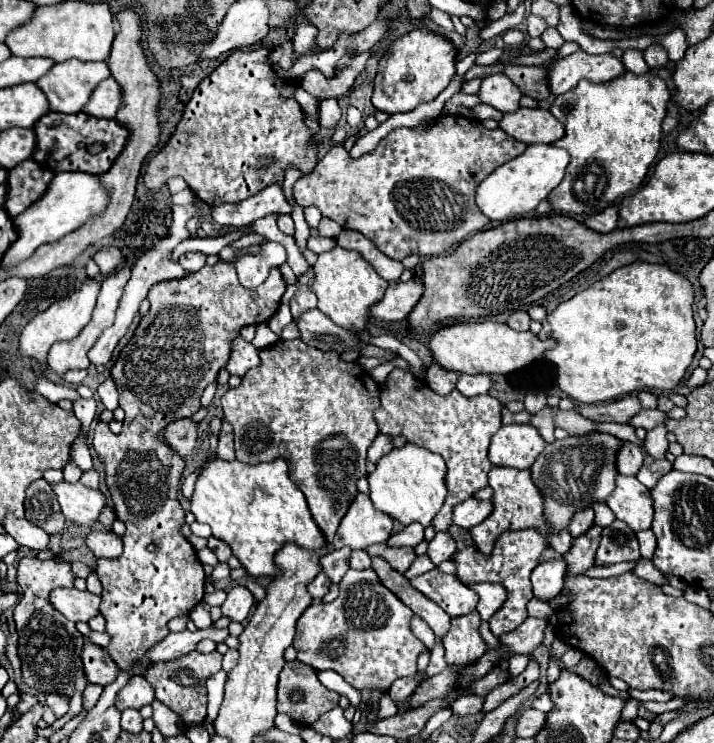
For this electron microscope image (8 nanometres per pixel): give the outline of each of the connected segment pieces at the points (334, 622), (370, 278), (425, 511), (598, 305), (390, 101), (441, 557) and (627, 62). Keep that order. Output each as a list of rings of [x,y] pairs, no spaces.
[[[350,569],[340,581],[340,595],[330,603],[310,605],[296,623],[294,649],[298,661],[316,671],[332,669],[354,689],[388,689],[394,679],[414,675],[416,659],[426,649],[410,631],[412,611],[390,593],[372,569]]]
[[[334,247],[332,251],[320,253],[314,271],[316,277],[312,291],[318,295],[318,309],[326,317],[330,317],[336,325],[354,335],[366,331],[370,307],[382,299],[388,283],[374,271],[374,267],[358,251],[348,251],[342,247]]]
[[[408,443],[402,449],[394,449],[376,463],[376,469],[368,475],[370,483],[370,501],[382,513],[388,513],[392,519],[402,525],[418,521],[422,527],[428,527],[434,515],[442,509],[446,489],[446,463],[440,455]]]
[[[634,261],[626,267],[620,267],[616,271],[612,271],[608,277],[596,281],[592,287],[588,287],[586,291],[574,295],[572,299],[560,303],[544,321],[542,321],[542,331],[538,333],[538,337],[550,337],[556,341],[556,345],[544,353],[546,361],[552,361],[556,365],[556,385],[560,387],[560,391],[564,391],[568,397],[592,405],[592,403],[604,403],[604,401],[614,401],[620,399],[620,395],[630,395],[634,391],[644,391],[644,389],[674,389],[680,379],[684,377],[688,365],[692,363],[692,357],[696,353],[696,325],[692,319],[692,303],[694,303],[694,289],[690,285],[690,281],[674,271],[670,271],[666,265],[650,265],[644,261]]]
[[[418,27],[406,33],[404,37],[396,39],[386,51],[386,55],[380,59],[380,69],[374,79],[372,105],[388,115],[412,111],[420,103],[438,97],[448,87],[454,73],[456,73],[454,45],[444,35],[436,35],[426,27]]]
[[[436,533],[426,551],[426,555],[434,563],[434,567],[438,567],[446,559],[452,559],[454,553],[456,553],[456,543],[450,533]]]
[[[640,51],[628,53],[626,57],[622,57],[622,63],[624,63],[626,71],[632,71],[632,73],[636,73],[636,75],[646,73],[646,61],[644,61],[644,57],[642,57]]]

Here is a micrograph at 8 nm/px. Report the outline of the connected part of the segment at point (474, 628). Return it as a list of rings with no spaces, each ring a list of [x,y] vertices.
[[[478,611],[462,617],[454,617],[450,621],[450,629],[442,639],[448,665],[464,667],[474,663],[478,657],[486,653],[486,643],[478,633],[478,625],[480,625]]]

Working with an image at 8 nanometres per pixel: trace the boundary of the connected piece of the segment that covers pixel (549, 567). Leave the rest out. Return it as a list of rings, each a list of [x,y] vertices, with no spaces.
[[[564,557],[540,563],[532,571],[534,597],[542,601],[550,601],[552,597],[556,597],[562,591],[564,577],[566,577],[566,559]]]

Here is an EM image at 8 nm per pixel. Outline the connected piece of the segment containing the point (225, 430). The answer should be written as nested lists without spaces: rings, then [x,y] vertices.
[[[222,417],[222,429],[218,435],[218,451],[216,457],[232,461],[234,459],[234,437],[232,437],[232,425]]]

